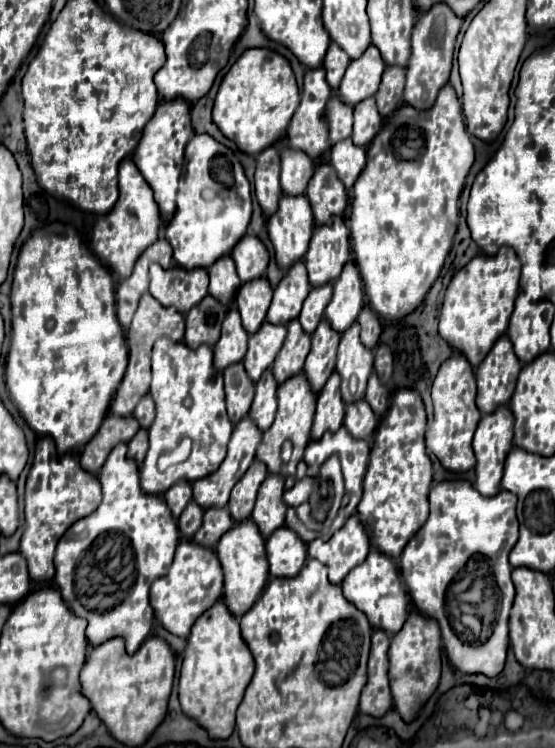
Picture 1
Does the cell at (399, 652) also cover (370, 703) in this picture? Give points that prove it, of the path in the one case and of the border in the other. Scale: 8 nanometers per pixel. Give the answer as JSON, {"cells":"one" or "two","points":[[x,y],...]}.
{"cells":"two","points":[[391,636],[390,648],[388,653],[388,677],[390,680],[390,689],[392,692],[394,707]]}

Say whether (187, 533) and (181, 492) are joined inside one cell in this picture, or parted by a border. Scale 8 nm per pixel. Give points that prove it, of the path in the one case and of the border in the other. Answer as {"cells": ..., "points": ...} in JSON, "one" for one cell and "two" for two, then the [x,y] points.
{"cells":"two","points":[[176,519],[179,519],[179,516],[187,507],[187,504],[191,503],[192,499]]}

